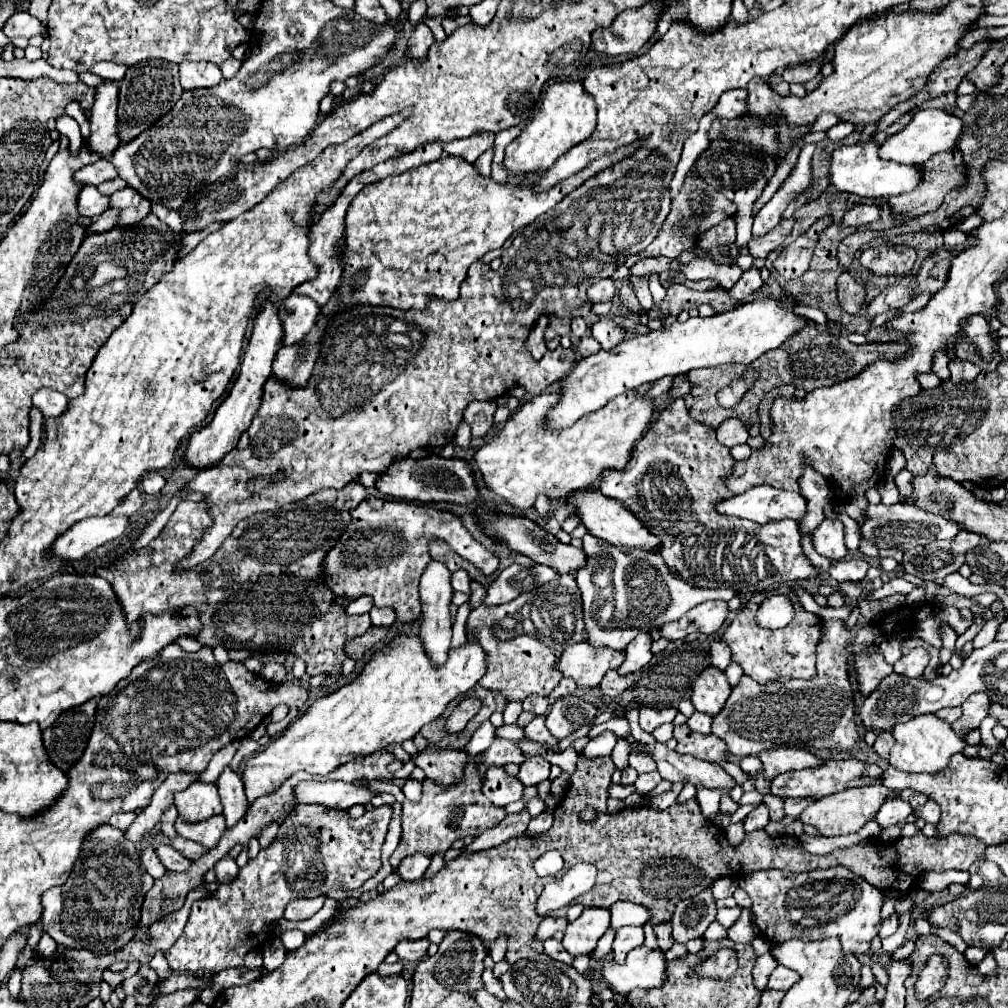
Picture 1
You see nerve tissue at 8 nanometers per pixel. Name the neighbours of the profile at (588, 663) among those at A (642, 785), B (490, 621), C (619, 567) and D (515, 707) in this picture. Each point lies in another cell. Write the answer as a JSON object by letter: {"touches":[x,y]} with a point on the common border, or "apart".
{"A":"apart","B":{"touches":[563,653]},"C":{"touches":[604,645]},"D":"apart"}

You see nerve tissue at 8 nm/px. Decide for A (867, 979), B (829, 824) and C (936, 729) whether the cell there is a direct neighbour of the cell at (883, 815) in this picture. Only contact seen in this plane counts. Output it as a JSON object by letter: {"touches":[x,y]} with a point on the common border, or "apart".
{"A":"apart","B":{"touches":[879,809]},"C":"apart"}

